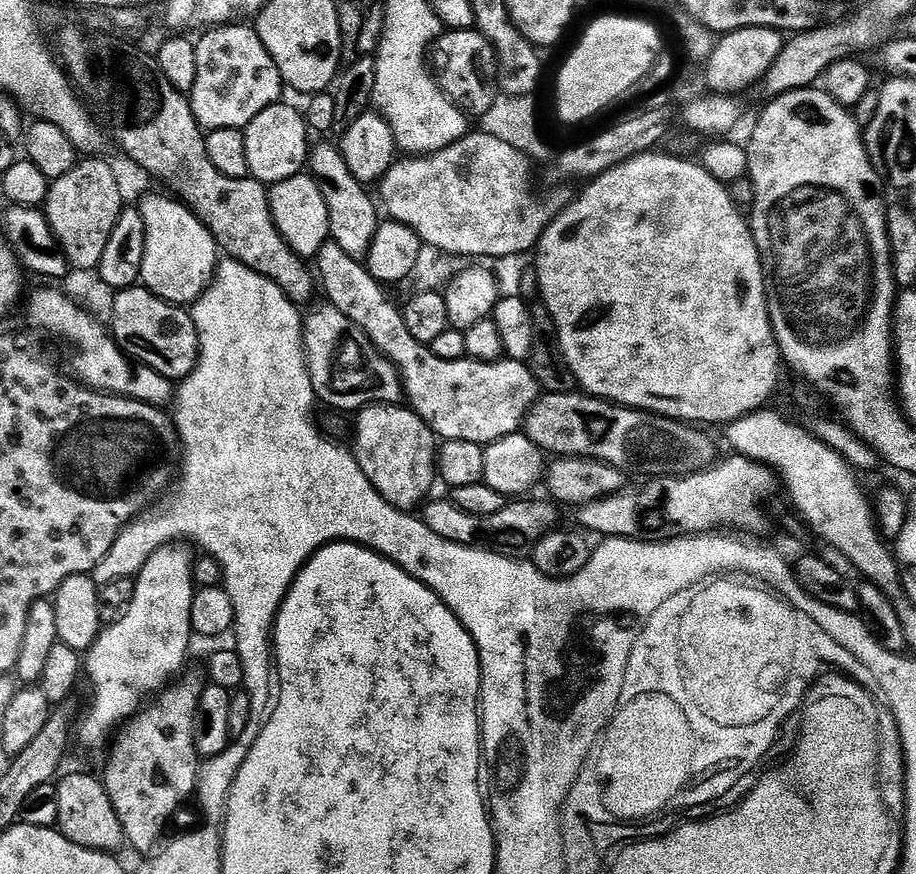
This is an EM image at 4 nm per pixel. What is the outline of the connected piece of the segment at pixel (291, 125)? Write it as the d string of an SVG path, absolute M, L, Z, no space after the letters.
M285 102L272 104L254 117L243 129L246 138L246 162L250 176L265 186L282 182L305 171L310 151L310 129L307 119L296 108Z

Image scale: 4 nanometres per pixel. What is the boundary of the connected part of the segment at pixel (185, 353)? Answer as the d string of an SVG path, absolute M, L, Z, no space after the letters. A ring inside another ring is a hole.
M143 286L121 288L113 295L110 332L133 361L145 364L171 382L179 382L196 369L200 335L187 307L170 304Z

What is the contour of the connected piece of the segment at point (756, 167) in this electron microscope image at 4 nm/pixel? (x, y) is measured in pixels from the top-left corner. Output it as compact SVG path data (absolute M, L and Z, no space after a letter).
M816 86L799 88L768 102L752 128L752 141L747 142L746 149L747 175L756 190L756 200L766 200L750 212L766 212L772 202L800 182L832 184L830 178L858 178L856 174L868 172L872 165L855 115Z

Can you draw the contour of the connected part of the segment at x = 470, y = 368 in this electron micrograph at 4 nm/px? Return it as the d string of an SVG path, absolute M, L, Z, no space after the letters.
M331 242L324 244L322 250L314 258L314 264L320 271L318 284L324 287L327 303L332 304L354 323L360 327L369 342L393 365L403 385L403 395L413 412L421 417L432 428L441 441L461 440L462 442L474 442L481 446L495 443L512 433L521 431L524 417L532 409L542 389L537 384L534 373L527 363L519 360L501 358L498 360L474 360L465 358L462 360L443 360L433 354L431 347L418 338L410 335L406 330L403 311L396 308L388 301L385 289L373 276L368 273L367 267L357 257L346 254L342 246Z

